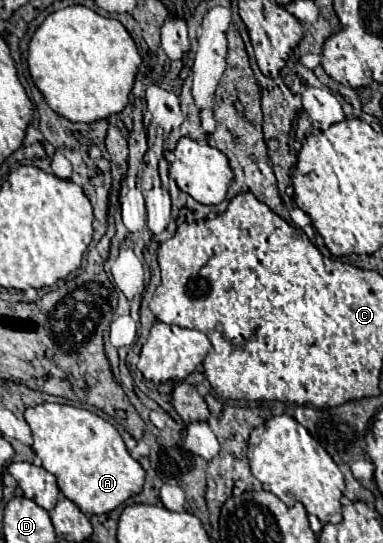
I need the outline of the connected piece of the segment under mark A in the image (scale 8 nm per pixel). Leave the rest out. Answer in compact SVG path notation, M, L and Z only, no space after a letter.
M44 402L26 408L24 418L32 430L32 450L42 460L42 466L56 476L60 492L82 508L84 514L112 512L118 504L142 490L144 468L128 454L118 430L94 412L68 404Z

